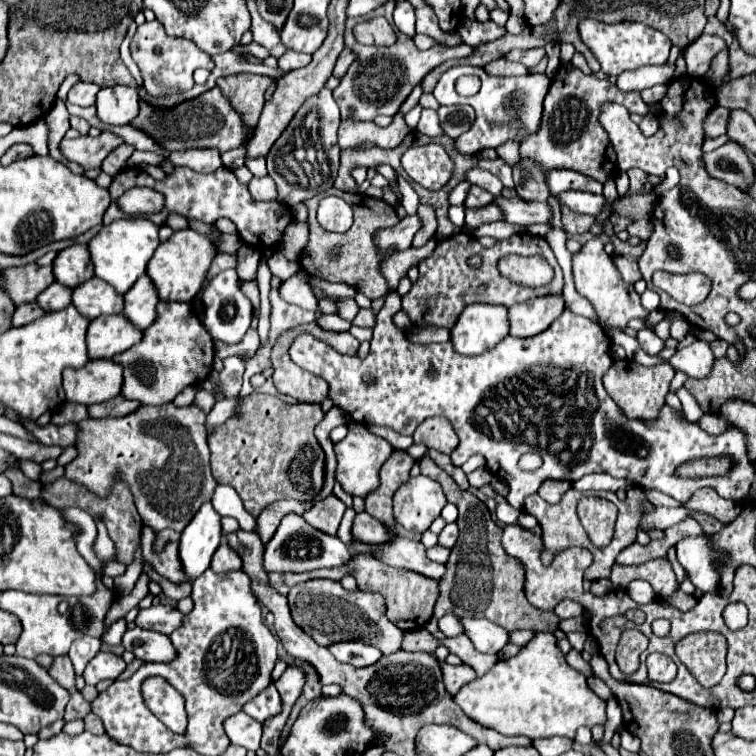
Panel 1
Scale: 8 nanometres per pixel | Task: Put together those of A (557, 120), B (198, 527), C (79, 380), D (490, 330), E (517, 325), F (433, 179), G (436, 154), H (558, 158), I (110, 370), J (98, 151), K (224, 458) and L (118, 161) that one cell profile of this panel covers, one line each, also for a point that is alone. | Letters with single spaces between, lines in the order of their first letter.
A H
B
C I
D
E
F G
J
K
L

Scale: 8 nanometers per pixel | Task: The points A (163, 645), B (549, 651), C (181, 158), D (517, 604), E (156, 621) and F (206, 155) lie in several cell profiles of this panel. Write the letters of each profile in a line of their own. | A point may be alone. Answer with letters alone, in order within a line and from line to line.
A
B
C F
D
E

